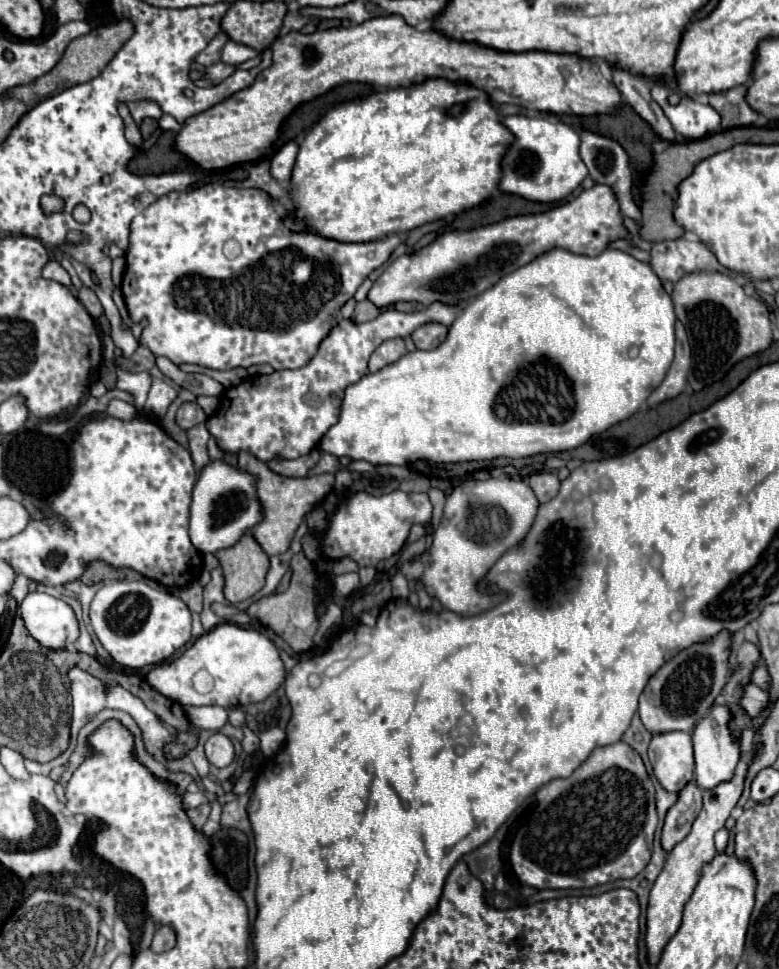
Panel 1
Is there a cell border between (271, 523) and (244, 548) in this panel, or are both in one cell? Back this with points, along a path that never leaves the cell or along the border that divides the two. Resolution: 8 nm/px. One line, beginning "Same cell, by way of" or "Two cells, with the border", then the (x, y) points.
Two cells, with the border (248, 532), (252, 533), (253, 539), (256, 539), (256, 542), (260, 544), (262, 550), (264, 550), (264, 552), (269, 557)

